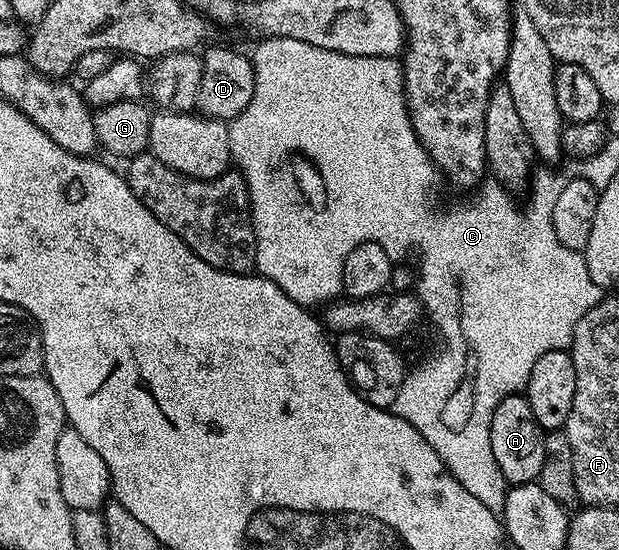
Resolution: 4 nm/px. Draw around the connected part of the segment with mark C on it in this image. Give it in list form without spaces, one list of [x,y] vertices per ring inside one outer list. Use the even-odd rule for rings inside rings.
[[[267,36],[253,53],[255,63],[255,87],[253,88],[253,100],[237,117],[232,118],[227,131],[229,132],[229,144],[231,145],[231,160],[234,169],[243,175],[247,181],[247,200],[251,204],[251,223],[255,229],[255,270],[260,278],[273,280],[277,288],[285,292],[297,304],[308,308],[315,308],[318,302],[330,304],[343,294],[343,269],[345,260],[357,244],[376,242],[385,248],[385,256],[391,258],[392,263],[399,264],[402,258],[412,254],[415,257],[414,269],[417,271],[417,281],[414,283],[414,293],[418,294],[423,303],[424,311],[439,325],[439,338],[443,346],[439,346],[415,371],[404,373],[401,392],[397,392],[393,412],[401,416],[401,420],[409,420],[425,440],[429,440],[429,448],[441,456],[446,464],[447,471],[465,488],[472,496],[477,496],[485,508],[499,512],[502,511],[509,483],[505,476],[501,476],[501,468],[497,468],[497,460],[493,460],[493,444],[489,444],[489,432],[493,424],[493,412],[505,396],[523,394],[529,384],[529,372],[533,372],[533,364],[545,352],[570,349],[573,332],[581,316],[595,307],[603,297],[603,291],[591,288],[592,277],[589,276],[588,265],[585,264],[583,255],[578,250],[567,249],[559,240],[553,230],[552,214],[553,204],[557,196],[561,196],[561,188],[565,188],[567,178],[559,175],[555,168],[539,168],[534,171],[529,183],[531,199],[523,206],[515,210],[515,202],[512,191],[506,186],[494,181],[487,180],[478,187],[476,196],[472,202],[459,202],[444,212],[439,207],[439,182],[441,183],[440,171],[436,170],[435,163],[428,156],[426,148],[419,142],[415,129],[411,123],[411,117],[407,111],[407,94],[403,90],[403,67],[395,58],[378,58],[377,56],[349,56],[339,50],[326,50],[317,48],[314,42],[305,40],[293,40],[292,38],[276,38]]]

